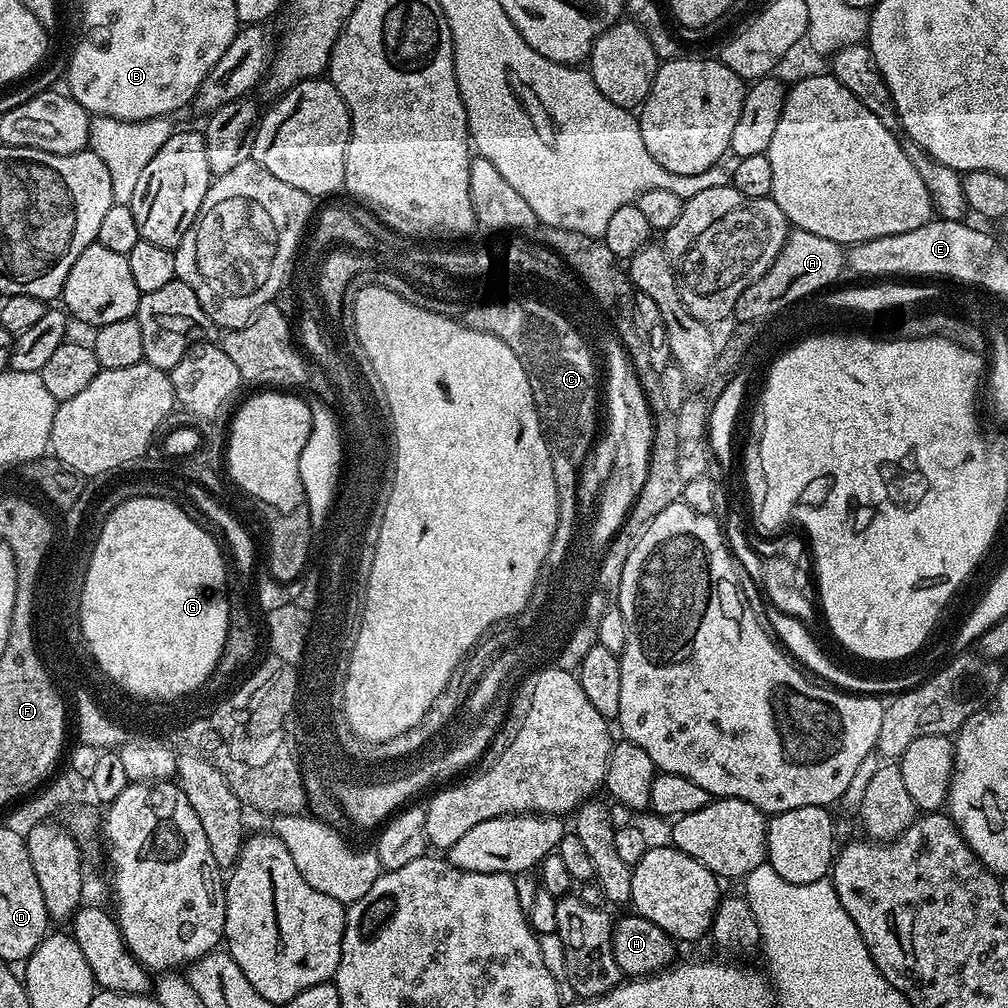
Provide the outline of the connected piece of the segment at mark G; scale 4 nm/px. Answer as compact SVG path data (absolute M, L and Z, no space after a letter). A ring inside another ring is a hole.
M132 501L120 508L112 519L108 519L103 539L100 539L95 560L92 561L87 592L84 592L84 628L87 628L88 638L101 664L108 669L108 672L116 676L116 679L127 685L133 698L174 702L179 696L202 687L207 680L209 683L210 677L217 671L212 660L216 660L216 652L220 652L220 640L224 640L224 593L228 590L230 572L226 567L225 553L223 551L220 553L215 538L202 525L195 524L192 518L188 512L181 515L172 505L163 504L160 501Z

